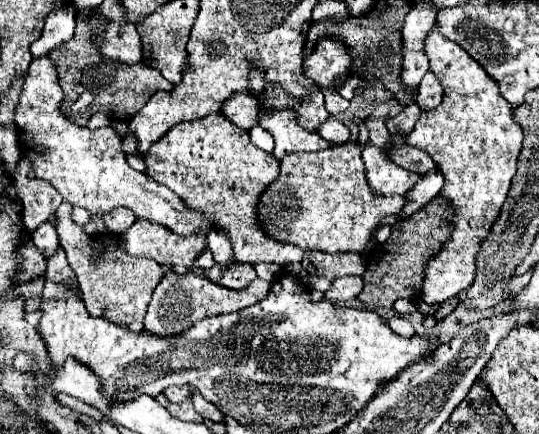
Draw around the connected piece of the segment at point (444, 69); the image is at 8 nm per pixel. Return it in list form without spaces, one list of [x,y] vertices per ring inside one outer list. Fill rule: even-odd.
[[[436,26],[424,40],[424,52],[430,62],[430,72],[442,82],[442,104],[422,112],[414,130],[404,140],[424,150],[434,160],[438,172],[444,176],[440,196],[454,208],[450,240],[446,240],[440,252],[424,266],[422,300],[432,306],[464,292],[472,284],[476,272],[474,256],[480,248],[480,240],[488,236],[492,220],[496,220],[516,174],[522,128],[514,122],[512,106],[500,96],[494,80],[466,50],[444,38]]]

